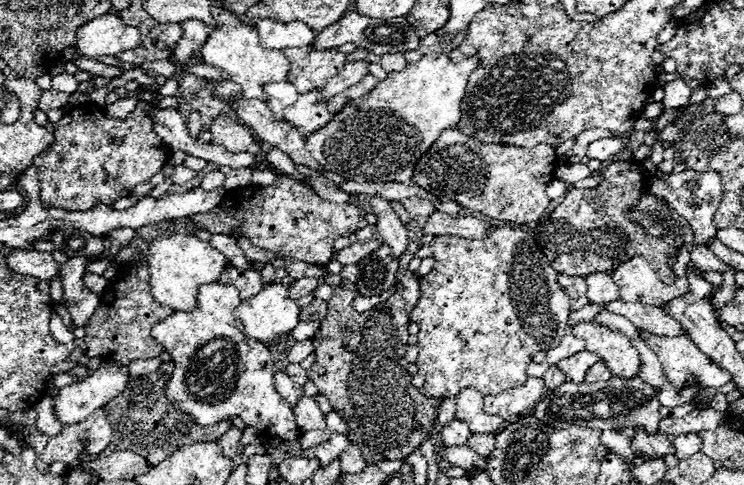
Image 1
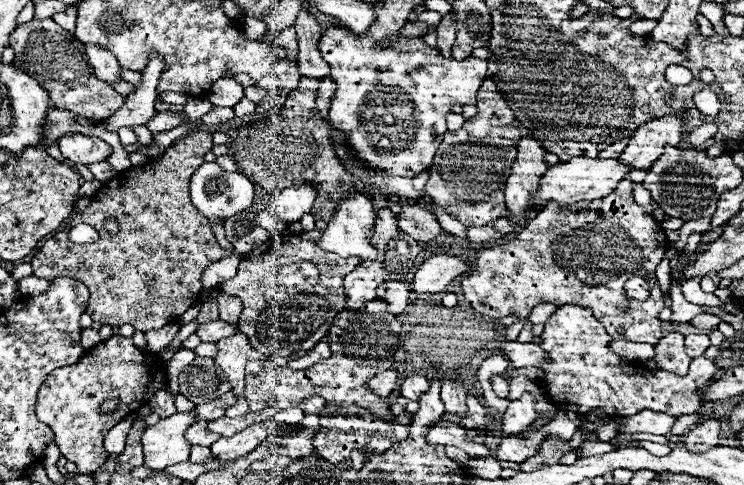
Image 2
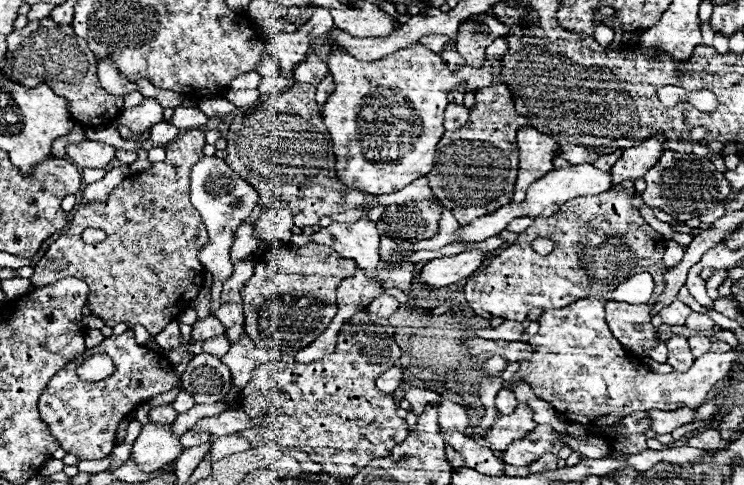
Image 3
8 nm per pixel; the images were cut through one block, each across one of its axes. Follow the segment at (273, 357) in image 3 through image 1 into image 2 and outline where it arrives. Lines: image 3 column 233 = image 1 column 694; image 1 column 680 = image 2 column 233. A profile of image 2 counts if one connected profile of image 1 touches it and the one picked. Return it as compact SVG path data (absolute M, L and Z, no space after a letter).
M238 332L230 338L222 338L218 342L218 354L216 354L216 364L224 370L224 374L228 376L232 390L240 396L244 394L244 368L248 364L248 360L266 360L268 355L256 352L250 342L248 336Z

